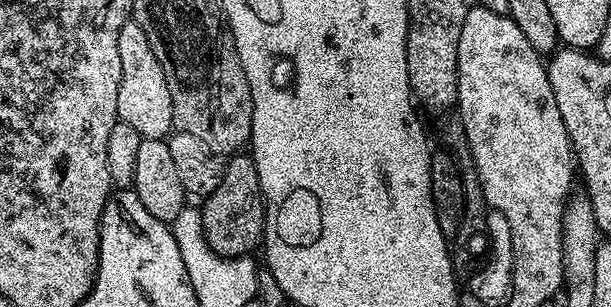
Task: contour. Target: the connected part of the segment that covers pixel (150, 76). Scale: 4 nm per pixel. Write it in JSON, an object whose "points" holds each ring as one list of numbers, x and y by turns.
{"points":[[129,18,118,30,118,59,122,61,122,82,118,86,118,120,126,126,134,126,138,134,145,140,162,140,173,131,174,102,170,98,170,86,166,86,166,74,162,74,162,66,150,46,150,38,146,38,146,30,138,26,138,22]]}

